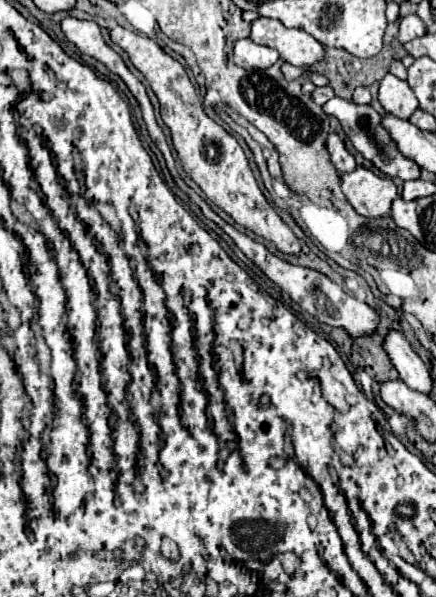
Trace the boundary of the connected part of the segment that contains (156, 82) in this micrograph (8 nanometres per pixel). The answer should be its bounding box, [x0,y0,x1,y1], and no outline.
[110,25,300,253]

